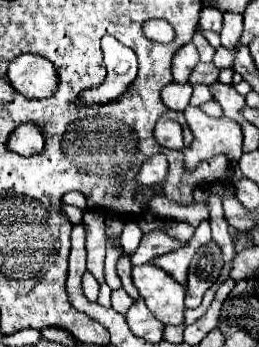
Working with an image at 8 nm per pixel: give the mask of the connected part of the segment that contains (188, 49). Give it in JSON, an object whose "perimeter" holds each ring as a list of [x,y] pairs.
{"perimeter":[[[192,43],[184,45],[172,59],[172,75],[174,75],[174,83],[178,85],[186,85],[188,83],[188,77],[194,69],[194,65],[198,63],[198,51]]]}

